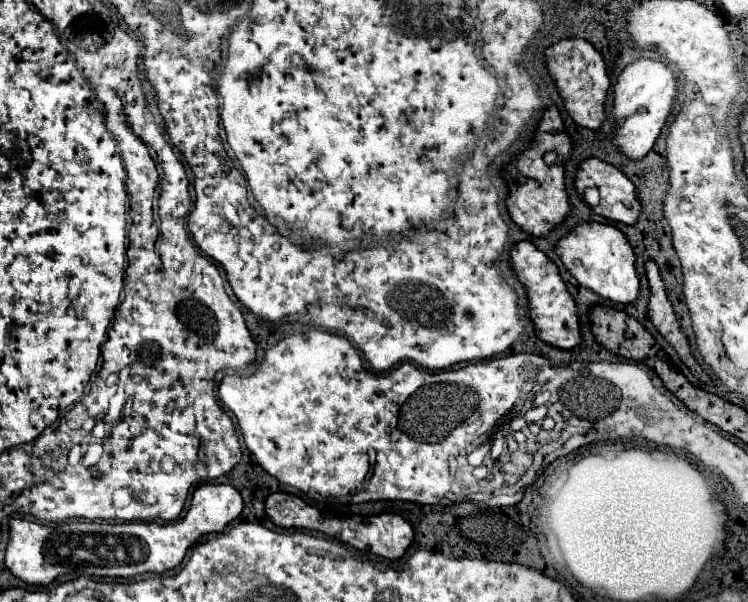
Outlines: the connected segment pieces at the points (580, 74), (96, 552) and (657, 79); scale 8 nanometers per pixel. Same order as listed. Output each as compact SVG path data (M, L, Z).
M564 38L544 50L544 60L546 60L546 68L556 84L556 90L558 90L560 98L564 100L564 108L570 114L570 118L578 126L598 130L600 124L604 122L604 100L606 100L608 86L610 86L602 56L586 40Z
M204 484L194 490L192 504L186 512L186 516L174 524L144 524L144 522L126 522L126 524L108 524L108 522L66 522L58 526L44 526L22 518L12 518L10 528L10 540L4 554L6 568L20 578L22 582L30 586L48 586L54 578L62 574L82 574L82 576L110 576L110 578L134 578L146 572L162 574L166 570L176 568L184 556L186 550L204 534L222 532L234 518L238 518L242 512L242 496L234 486L228 484Z
M636 60L630 66L626 66L614 86L612 118L616 120L616 132L612 144L618 146L618 150L630 160L644 158L652 150L662 126L666 124L666 118L674 104L674 96L676 76L664 62Z

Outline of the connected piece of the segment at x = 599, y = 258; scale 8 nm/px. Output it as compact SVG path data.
M582 222L556 242L554 252L582 286L598 292L602 298L622 304L638 298L640 282L634 268L634 250L618 228L600 222Z

